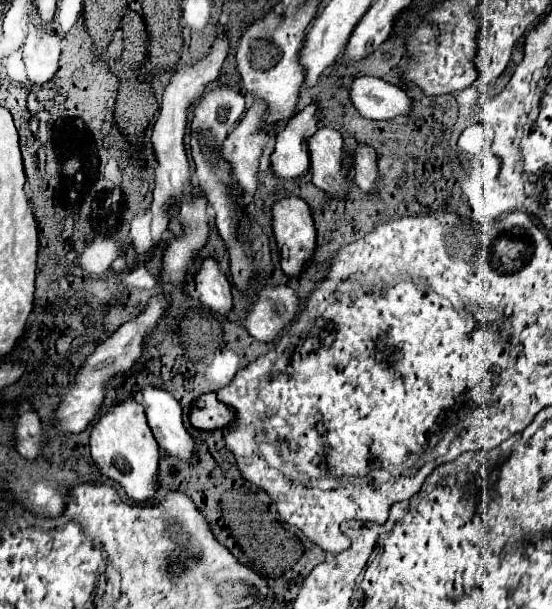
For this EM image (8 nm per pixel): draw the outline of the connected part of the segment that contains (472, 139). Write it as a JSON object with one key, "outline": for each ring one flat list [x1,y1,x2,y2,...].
{"outline":[[473,124,459,136,459,148,471,154,491,176,499,174,499,158,491,152,493,130,485,124]]}

